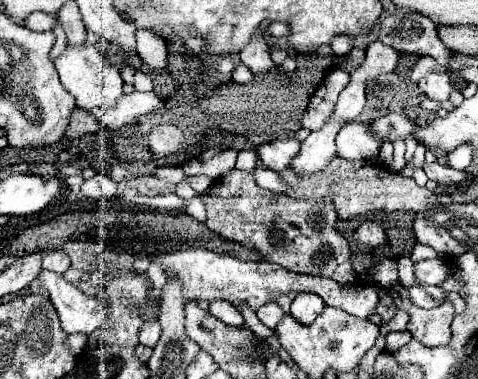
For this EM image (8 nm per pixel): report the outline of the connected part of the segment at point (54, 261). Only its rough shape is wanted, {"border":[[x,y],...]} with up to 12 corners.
{"border":[[62,250],[48,252],[44,270],[64,274],[72,264]]}

